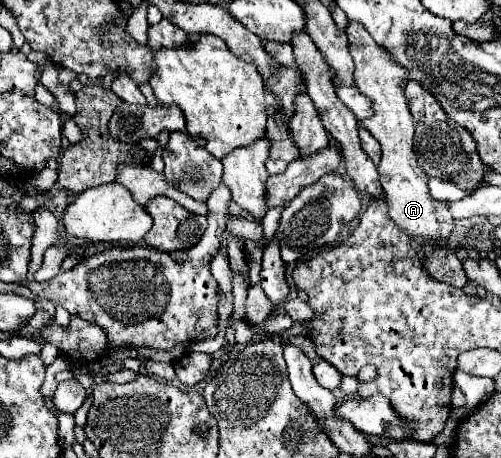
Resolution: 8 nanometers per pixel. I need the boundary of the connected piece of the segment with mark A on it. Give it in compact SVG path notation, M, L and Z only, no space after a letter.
M361 24L347 26L347 38L349 38L349 52L355 60L355 86L373 102L375 114L363 122L359 122L363 128L367 128L375 140L381 144L383 158L377 166L379 180L385 192L385 200L389 206L389 218L397 224L401 232L405 232L409 238L419 240L419 258L425 268L425 272L445 284L451 284L455 288L463 288L467 284L465 270L461 266L461 260L451 252L447 240L451 236L451 230L455 228L455 220L449 212L449 206L445 202L439 202L431 198L429 186L427 186L427 174L417 164L415 152L413 152L413 118L407 108L407 100L403 96L403 86L407 82L407 70L399 68L383 48L375 44L375 40L369 36L369 32Z

